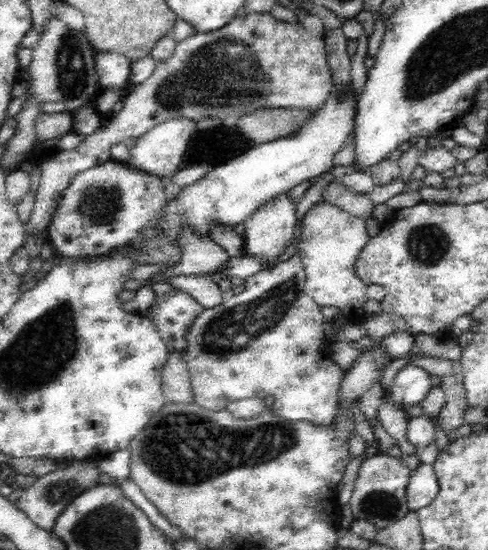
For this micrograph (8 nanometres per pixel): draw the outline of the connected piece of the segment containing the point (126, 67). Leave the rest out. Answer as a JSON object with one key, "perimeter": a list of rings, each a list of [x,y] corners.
{"perimeter":[[[98,52],[95,58],[95,71],[101,89],[115,87],[127,89],[129,85],[132,60],[113,52]]]}

